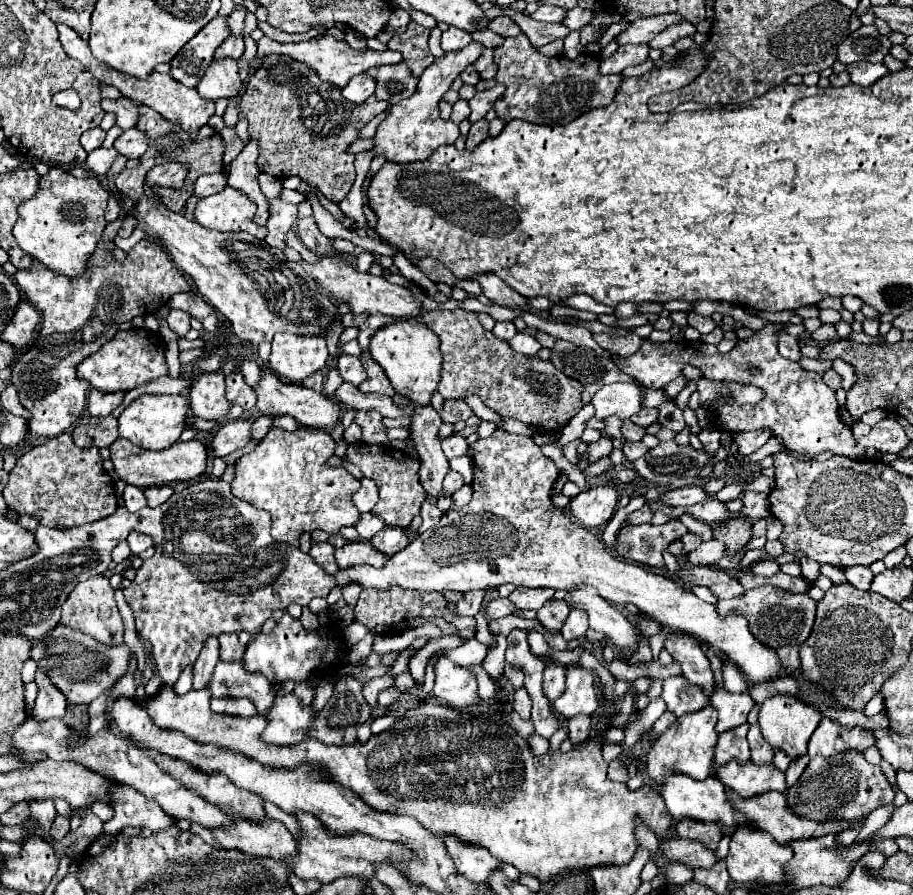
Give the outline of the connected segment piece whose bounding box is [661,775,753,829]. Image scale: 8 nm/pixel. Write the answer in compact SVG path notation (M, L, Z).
M671 775L665 779L663 787L661 787L661 795L665 799L667 811L675 817L675 819L695 819L695 821L713 821L713 823L721 823L725 827L749 827L753 825L751 819L747 819L741 811L735 811L731 801L725 795L725 787L723 783L719 783L719 779L715 777L707 777L705 781L695 781L691 777L685 775Z

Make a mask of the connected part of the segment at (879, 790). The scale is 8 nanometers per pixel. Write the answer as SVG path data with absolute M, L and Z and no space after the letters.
M863 753L813 757L799 781L787 791L787 801L799 817L807 819L863 819L873 809L891 803L895 797L891 785L877 765L869 765Z

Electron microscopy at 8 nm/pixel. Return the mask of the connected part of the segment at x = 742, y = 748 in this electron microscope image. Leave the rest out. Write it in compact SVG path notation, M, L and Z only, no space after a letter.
M745 723L743 727L735 727L735 729L719 735L717 747L715 747L715 765L725 765L733 759L739 763L749 761L747 731L749 731L749 725Z

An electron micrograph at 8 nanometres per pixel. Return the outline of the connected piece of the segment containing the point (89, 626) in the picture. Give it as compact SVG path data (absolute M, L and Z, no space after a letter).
M103 575L91 577L83 583L79 583L75 587L75 591L71 591L67 603L63 605L63 615L61 615L61 623L77 629L81 633L91 635L93 639L97 639L99 643L105 645L121 645L123 643L123 621L119 615L119 609L115 605L115 591L109 585L109 579Z

